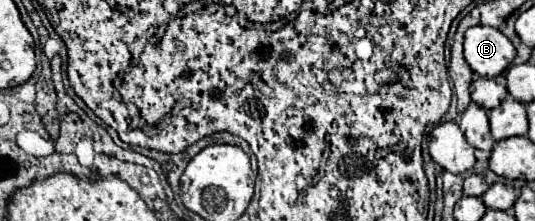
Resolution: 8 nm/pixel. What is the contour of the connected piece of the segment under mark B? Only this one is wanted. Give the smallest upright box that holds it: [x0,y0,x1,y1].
[465,26,513,76]

